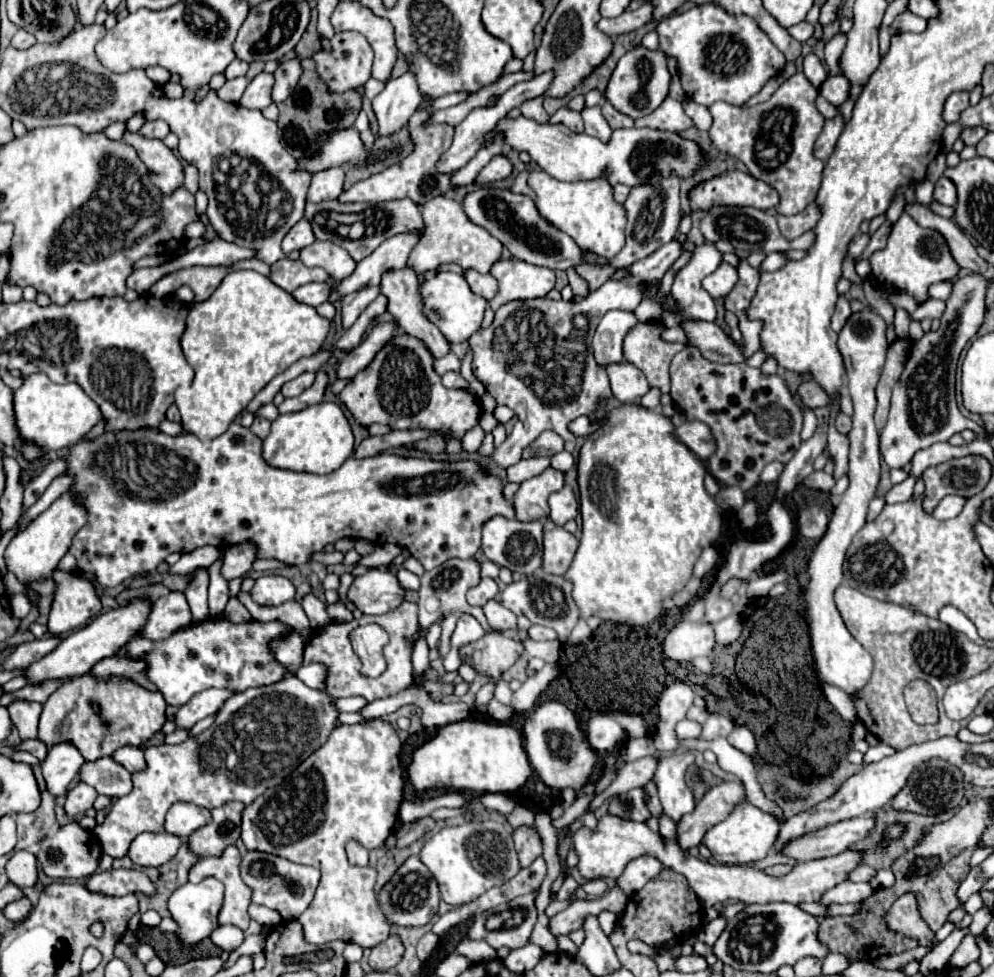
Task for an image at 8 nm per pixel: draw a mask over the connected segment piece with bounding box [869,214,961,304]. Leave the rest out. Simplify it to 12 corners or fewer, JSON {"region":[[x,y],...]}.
{"region":[[909,214],[869,258],[871,280],[917,304],[961,270],[945,238]]}

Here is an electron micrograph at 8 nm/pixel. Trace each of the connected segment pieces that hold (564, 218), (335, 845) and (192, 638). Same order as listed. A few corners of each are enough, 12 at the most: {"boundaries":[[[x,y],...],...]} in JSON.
{"boundaries":[[[517,174],[549,224],[583,250],[613,258],[625,210],[603,178],[561,182]],[[337,726],[241,812],[247,850],[321,870],[305,940],[391,934],[377,870],[403,800],[401,740]],[[205,618],[165,640],[131,638],[167,706],[207,688],[279,682],[279,620]]]}

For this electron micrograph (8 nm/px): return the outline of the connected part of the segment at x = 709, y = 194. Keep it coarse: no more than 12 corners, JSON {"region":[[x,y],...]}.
{"region":[[733,170],[691,188],[691,210],[767,210],[777,192]]}

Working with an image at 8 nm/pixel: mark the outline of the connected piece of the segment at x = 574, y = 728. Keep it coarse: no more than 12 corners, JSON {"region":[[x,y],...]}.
{"region":[[539,704],[523,746],[539,778],[581,790],[595,752],[571,710]]}

